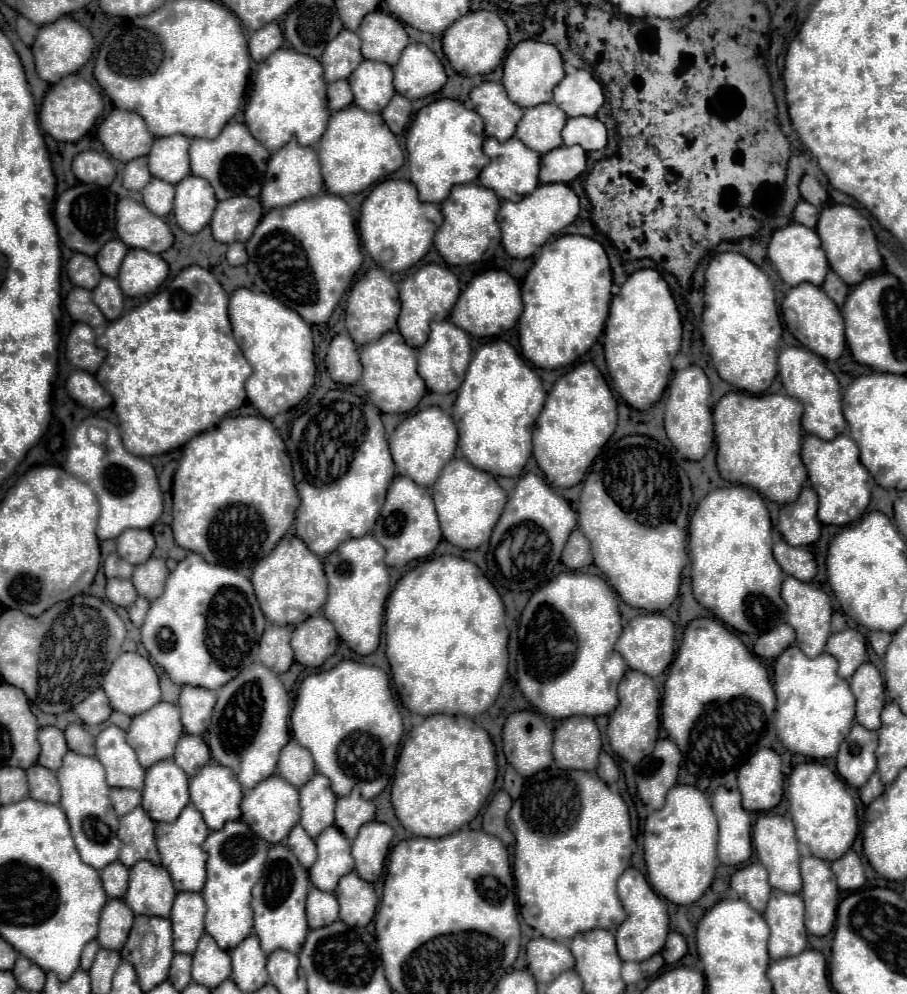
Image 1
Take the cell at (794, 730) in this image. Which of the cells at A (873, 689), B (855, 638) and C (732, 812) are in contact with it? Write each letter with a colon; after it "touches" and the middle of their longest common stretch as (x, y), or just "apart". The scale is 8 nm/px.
A: touches (854, 699)
B: touches (836, 665)
C: apart

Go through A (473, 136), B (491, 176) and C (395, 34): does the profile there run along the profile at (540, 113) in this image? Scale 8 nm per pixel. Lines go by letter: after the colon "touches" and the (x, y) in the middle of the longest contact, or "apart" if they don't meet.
A: apart
B: touches (527, 145)
C: apart

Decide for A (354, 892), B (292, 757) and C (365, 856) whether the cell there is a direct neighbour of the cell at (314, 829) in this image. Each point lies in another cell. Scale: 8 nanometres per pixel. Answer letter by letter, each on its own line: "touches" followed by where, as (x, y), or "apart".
A: apart
B: touches (308, 780)
C: apart

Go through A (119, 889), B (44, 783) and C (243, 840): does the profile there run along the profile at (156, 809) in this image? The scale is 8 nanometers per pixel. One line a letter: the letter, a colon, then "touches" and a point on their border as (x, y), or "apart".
A: apart
B: apart
C: apart

